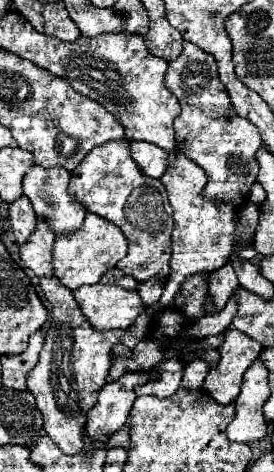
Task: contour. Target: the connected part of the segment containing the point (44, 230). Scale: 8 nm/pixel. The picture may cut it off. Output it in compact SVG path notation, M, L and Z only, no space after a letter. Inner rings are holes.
M37 222L37 228L27 244L21 246L21 260L27 268L31 268L37 276L51 276L55 278L55 270L51 266L51 250L53 250L55 236L45 222Z

